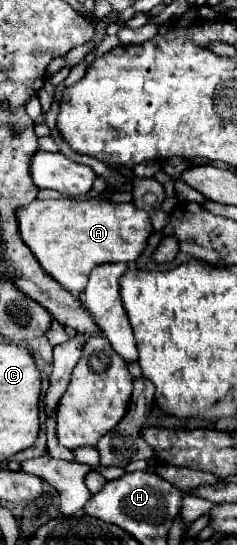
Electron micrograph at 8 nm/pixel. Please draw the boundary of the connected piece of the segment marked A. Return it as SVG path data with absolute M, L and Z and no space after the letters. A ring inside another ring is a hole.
M33 200L27 208L17 210L19 234L29 246L41 268L61 282L71 294L81 294L87 286L87 274L101 264L135 262L153 234L149 214L129 204L109 204L93 200Z

